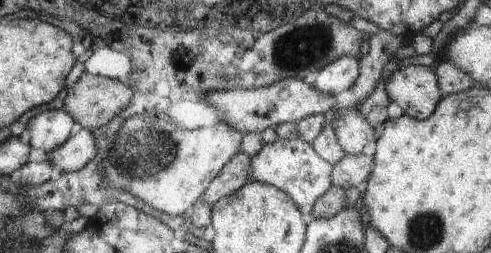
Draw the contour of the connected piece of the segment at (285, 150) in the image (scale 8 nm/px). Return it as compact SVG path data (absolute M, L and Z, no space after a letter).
M300 137L296 140L277 138L272 144L264 144L251 162L251 175L255 182L273 184L281 191L286 191L303 214L313 211L313 204L331 186L332 165L321 159L310 142Z

